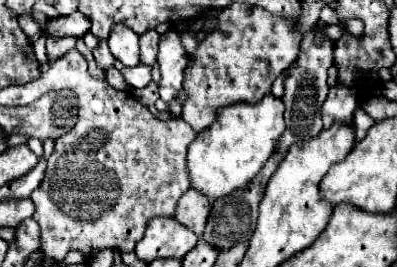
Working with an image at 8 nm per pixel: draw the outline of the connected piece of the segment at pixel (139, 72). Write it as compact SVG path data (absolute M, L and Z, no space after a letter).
M138 64L134 68L122 68L120 72L122 72L124 80L128 82L128 86L132 86L132 88L144 88L152 80L150 66L146 66L146 64Z

